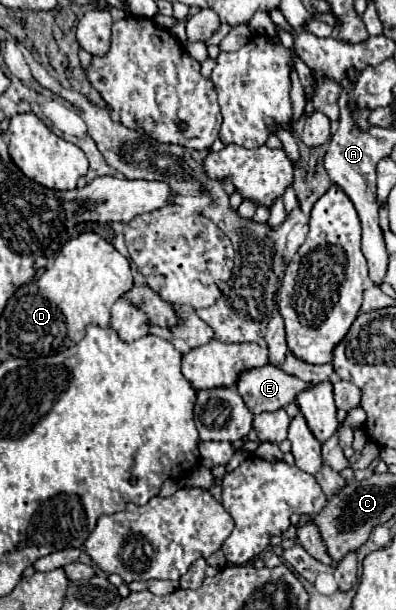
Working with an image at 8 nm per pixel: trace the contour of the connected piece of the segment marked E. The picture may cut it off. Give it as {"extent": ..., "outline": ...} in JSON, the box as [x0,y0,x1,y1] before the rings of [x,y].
{"extent":[237,364,313,414],"outline":[[[267,364],[243,372],[237,382],[237,392],[253,414],[261,414],[287,408],[291,402],[297,400],[295,394],[299,394],[299,390],[307,390],[307,386],[313,384]]]}

